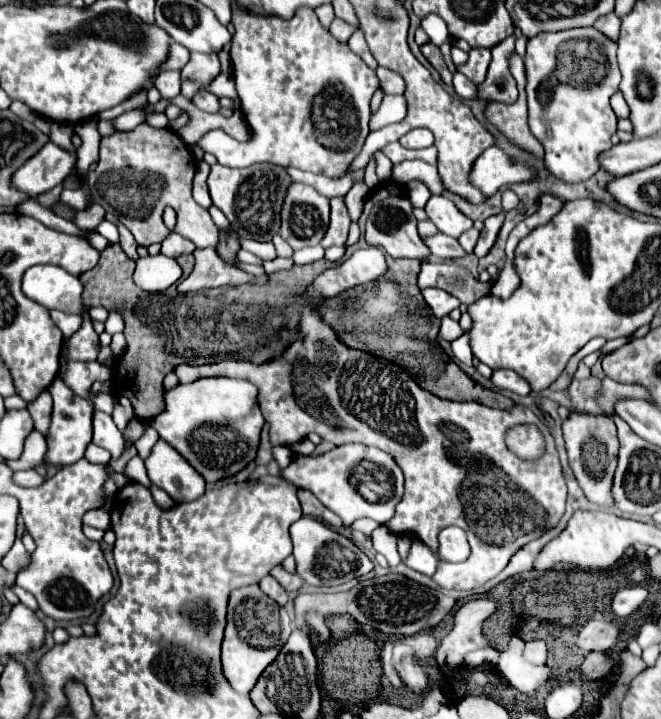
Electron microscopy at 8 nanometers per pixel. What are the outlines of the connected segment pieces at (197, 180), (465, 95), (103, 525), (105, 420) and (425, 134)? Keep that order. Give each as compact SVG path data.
M200 161L200 163L198 163L196 177L194 177L194 199L196 199L204 209L208 209L208 207L212 205L212 199L210 199L210 195L208 195L208 185L206 185L208 173L210 173L210 165L208 165L206 161Z
M456 73L454 75L454 91L462 99L478 101L478 89L476 89L476 85L470 79L466 79L462 73Z
M94 509L94 511L88 511L84 515L84 525L90 525L90 527L96 527L96 529L110 529L110 513L108 511L102 511L102 509Z
M102 411L94 413L94 439L92 441L96 445L108 449L112 453L112 459L118 459L122 455L122 449L124 449L122 433L114 425L112 417Z
M414 129L410 133L406 133L400 143L406 149L422 149L422 147L430 147L432 145L432 133L428 129Z

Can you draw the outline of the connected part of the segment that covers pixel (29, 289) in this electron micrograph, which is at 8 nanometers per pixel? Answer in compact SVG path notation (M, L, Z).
M34 265L24 273L22 291L44 305L46 309L58 309L64 313L82 315L86 311L82 303L82 283L58 265Z

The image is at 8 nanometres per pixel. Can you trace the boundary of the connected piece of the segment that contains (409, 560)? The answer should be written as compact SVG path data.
M414 541L404 563L410 569L420 571L424 575L434 575L436 565L438 565L438 555L434 555L422 541Z

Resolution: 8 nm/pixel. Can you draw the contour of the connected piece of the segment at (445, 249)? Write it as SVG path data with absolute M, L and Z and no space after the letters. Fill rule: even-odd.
M436 233L432 237L424 237L424 243L428 245L430 253L440 257L440 259L456 259L456 257L464 257L466 251L460 247L460 243L454 237Z

